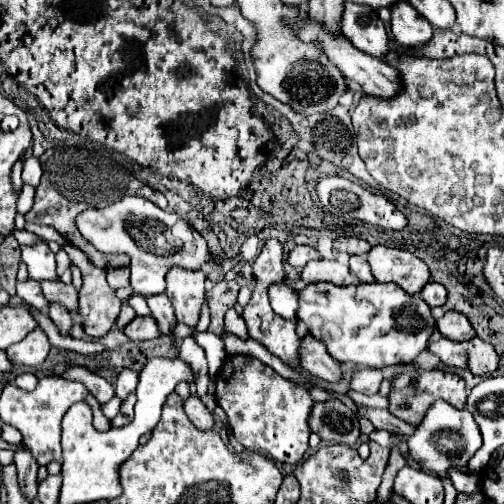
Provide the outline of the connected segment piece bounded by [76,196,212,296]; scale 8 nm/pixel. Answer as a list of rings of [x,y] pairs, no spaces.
[[[124,196],[106,208],[88,208],[76,218],[80,234],[104,254],[126,254],[130,258],[132,288],[142,294],[160,294],[166,290],[166,272],[172,266],[200,268],[212,260],[206,240],[176,212],[166,212],[140,196]]]

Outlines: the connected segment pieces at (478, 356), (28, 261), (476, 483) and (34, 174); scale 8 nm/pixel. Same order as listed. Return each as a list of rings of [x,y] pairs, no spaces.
[[[472,338],[468,342],[468,370],[476,376],[488,376],[500,366],[500,356],[488,342]]]
[[[42,240],[32,246],[20,246],[22,262],[28,266],[28,274],[34,280],[58,280],[54,272],[54,254]]]
[[[450,468],[448,476],[458,493],[471,494],[480,489],[481,474],[471,473],[471,476],[458,468]]]
[[[28,156],[26,162],[24,162],[24,172],[22,172],[24,182],[28,182],[32,186],[38,186],[40,184],[40,176],[42,176],[40,160],[36,156]]]

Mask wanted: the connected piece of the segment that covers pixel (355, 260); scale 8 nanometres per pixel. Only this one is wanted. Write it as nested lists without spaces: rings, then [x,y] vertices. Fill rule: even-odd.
[[[350,256],[350,272],[360,280],[360,282],[374,282],[374,276],[370,272],[370,264],[366,256]]]

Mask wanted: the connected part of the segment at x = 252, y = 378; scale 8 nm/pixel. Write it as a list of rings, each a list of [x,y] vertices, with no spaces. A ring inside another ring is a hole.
[[[228,356],[222,364],[222,368],[216,374],[216,402],[218,406],[228,414],[228,422],[232,426],[234,438],[248,450],[260,452],[262,456],[268,456],[274,462],[284,462],[284,464],[298,464],[302,456],[308,450],[308,416],[312,410],[312,398],[308,390],[302,386],[296,386],[282,376],[278,376],[270,366],[262,364],[256,358],[250,356]]]

